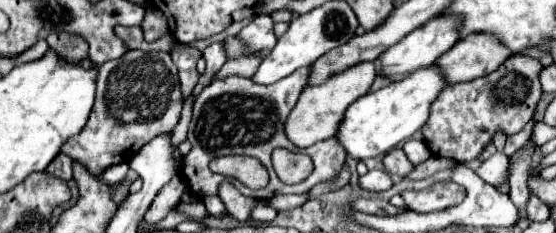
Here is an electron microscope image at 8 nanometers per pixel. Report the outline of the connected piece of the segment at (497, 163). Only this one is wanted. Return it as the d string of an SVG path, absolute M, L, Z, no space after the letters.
M496 133L494 145L496 145L497 152L493 157L484 161L476 171L479 177L494 187L504 183L509 166L509 158L504 154L504 141L506 141L506 135Z

